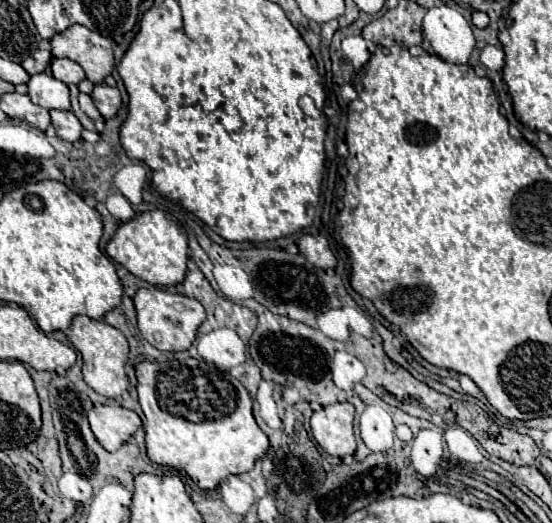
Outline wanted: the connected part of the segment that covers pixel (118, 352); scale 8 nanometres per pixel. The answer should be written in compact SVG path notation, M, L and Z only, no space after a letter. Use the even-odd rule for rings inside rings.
M76 316L72 322L68 340L82 354L82 360L84 360L82 378L92 390L96 390L98 394L102 394L106 398L118 398L122 392L126 392L128 378L126 378L124 364L128 358L128 342L126 342L124 334L120 334L120 330L108 326L102 320Z

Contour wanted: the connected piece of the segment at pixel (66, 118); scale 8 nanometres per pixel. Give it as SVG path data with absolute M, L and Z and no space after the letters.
M52 110L52 126L56 130L56 134L66 140L66 142L78 142L82 140L82 124L78 122L78 118L72 112L60 112L60 110Z

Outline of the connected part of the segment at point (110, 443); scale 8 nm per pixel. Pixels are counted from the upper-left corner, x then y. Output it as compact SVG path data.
M96 404L88 412L88 422L96 440L108 450L118 450L140 426L142 420L136 412L126 410L122 406L104 406Z

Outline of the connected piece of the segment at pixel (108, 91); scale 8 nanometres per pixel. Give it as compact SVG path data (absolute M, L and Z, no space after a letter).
M96 86L94 92L90 94L96 108L100 110L100 114L104 118L114 118L118 114L118 110L122 108L122 98L118 88L110 88L110 86Z

